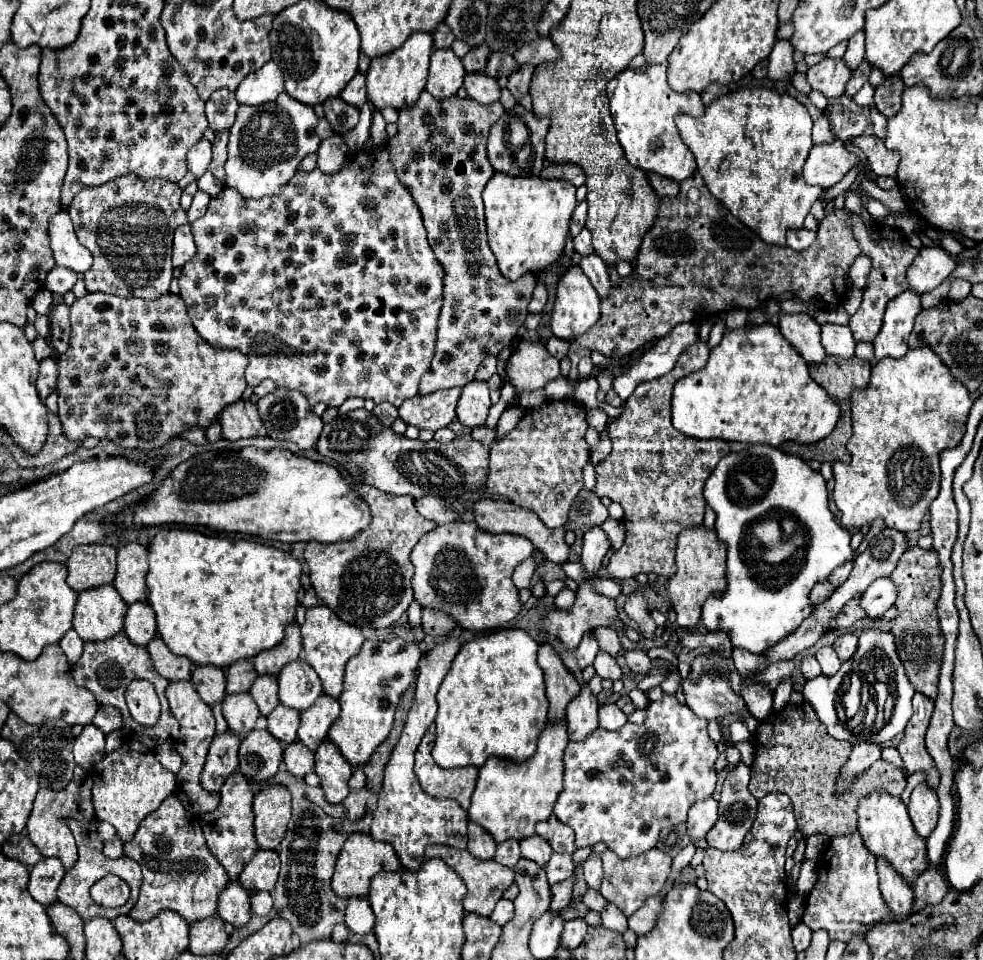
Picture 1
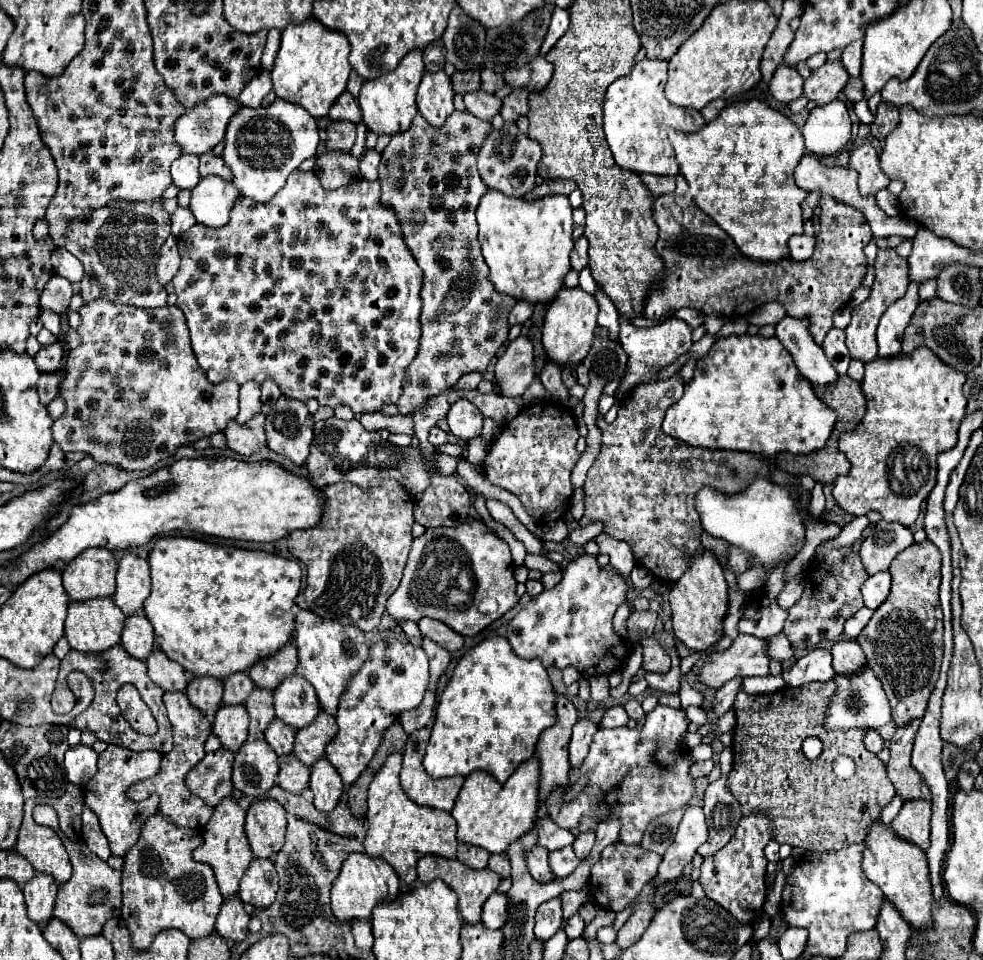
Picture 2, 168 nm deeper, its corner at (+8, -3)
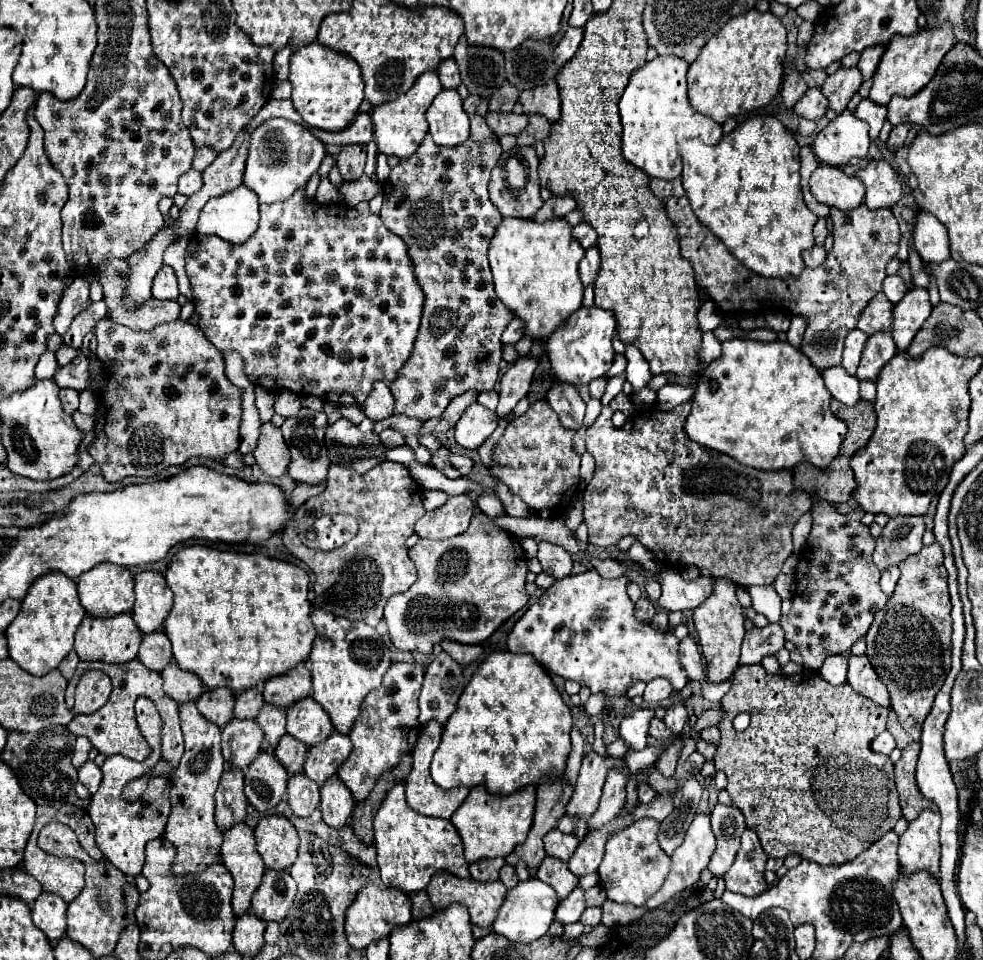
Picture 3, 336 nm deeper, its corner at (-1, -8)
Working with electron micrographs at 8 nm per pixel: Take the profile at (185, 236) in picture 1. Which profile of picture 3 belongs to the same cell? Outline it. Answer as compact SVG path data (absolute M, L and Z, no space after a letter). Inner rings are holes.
M163 265L161 271L155 275L151 293L153 293L155 299L161 299L161 301L165 301L165 299L177 299L179 297L177 277L175 277L175 271L169 265Z

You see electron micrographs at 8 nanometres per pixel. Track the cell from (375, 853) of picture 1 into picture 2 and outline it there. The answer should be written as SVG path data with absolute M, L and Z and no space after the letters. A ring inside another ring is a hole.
M352 852L344 860L344 866L342 866L336 882L332 884L332 894L330 894L332 912L342 922L356 920L356 918L370 918L372 908L378 902L382 902L386 898L394 898L398 894L398 886L400 886L400 878L388 862L384 862L382 858L364 854L364 852Z

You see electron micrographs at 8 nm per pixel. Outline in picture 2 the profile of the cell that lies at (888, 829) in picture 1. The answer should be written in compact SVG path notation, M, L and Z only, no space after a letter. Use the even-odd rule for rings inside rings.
M880 818L868 826L864 846L866 848L862 858L862 870L866 872L866 876L900 910L900 914L912 928L928 930L932 926L930 906L934 898L932 898L932 886L928 878L928 862L924 850L920 850L920 846L912 846L912 842L904 842L902 838L896 838L892 826L884 824Z

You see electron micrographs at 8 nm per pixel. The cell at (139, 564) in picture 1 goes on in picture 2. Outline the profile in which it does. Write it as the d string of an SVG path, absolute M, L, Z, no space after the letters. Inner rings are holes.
M124 554L118 562L114 604L126 614L140 614L142 604L150 594L150 568L148 562L136 554Z

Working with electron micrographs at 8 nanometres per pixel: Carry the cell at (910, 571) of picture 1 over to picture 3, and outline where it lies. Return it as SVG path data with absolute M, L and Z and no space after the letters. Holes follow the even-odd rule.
M939 543L909 555L899 563L899 569L901 577L891 599L881 611L877 611L869 631L865 633L865 655L879 679L887 685L891 707L897 713L901 727L919 741L921 725L951 667L951 603Z

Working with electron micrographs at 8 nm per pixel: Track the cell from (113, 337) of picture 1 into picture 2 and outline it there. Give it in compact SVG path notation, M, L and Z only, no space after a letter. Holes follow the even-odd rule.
M96 300L96 302L86 302L80 308L78 314L80 314L80 326L76 328L76 332L78 332L82 342L76 350L70 350L66 354L66 366L64 366L64 374L62 374L60 390L58 390L58 396L64 400L66 410L52 424L54 442L64 452L84 452L84 454L92 456L96 462L114 464L114 466L124 468L124 470L146 470L146 468L154 466L156 462L166 460L168 456L172 456L180 446L192 444L192 442L196 442L200 438L206 438L214 432L222 432L226 428L226 422L236 418L236 414L238 414L239 384L230 380L225 380L219 384L208 382L204 370L200 370L200 366L198 366L198 362L192 354L192 346L190 346L190 338L188 338L188 326L186 326L184 314L178 310L178 306L164 306L164 308L156 308L156 310L140 310L140 308L134 308L134 306L116 306L114 302Z

